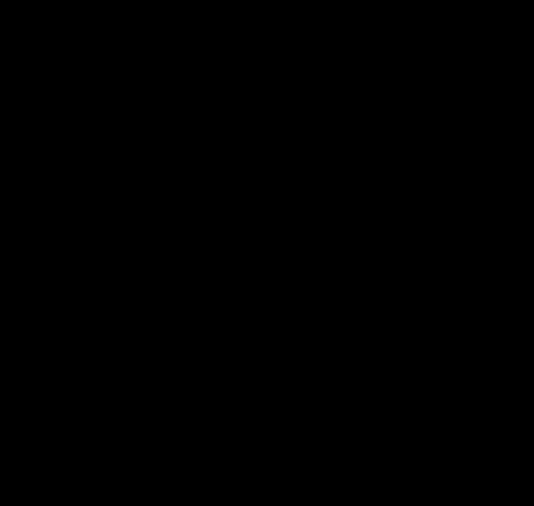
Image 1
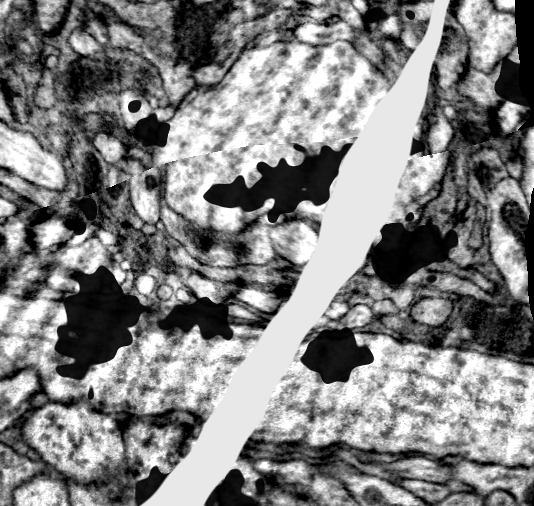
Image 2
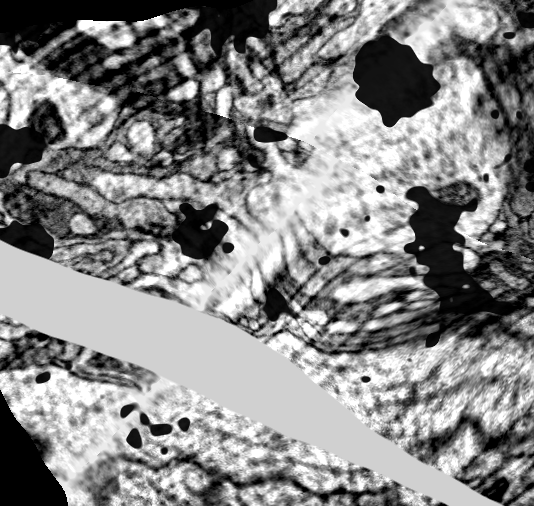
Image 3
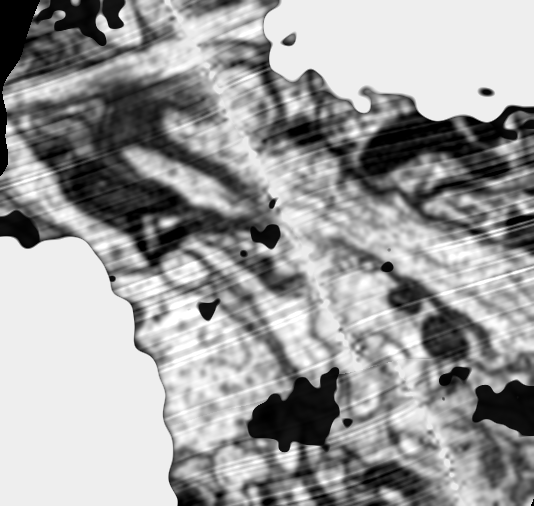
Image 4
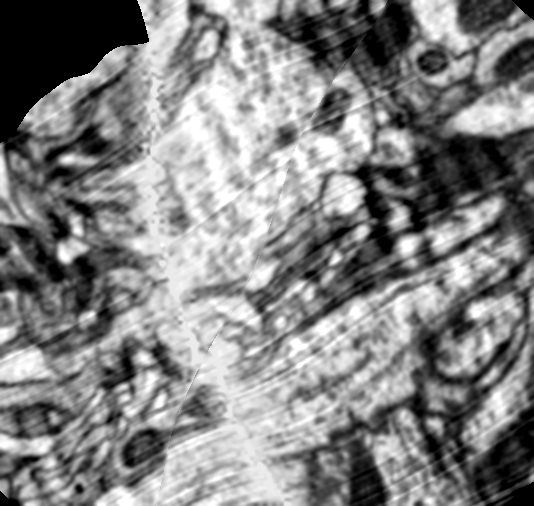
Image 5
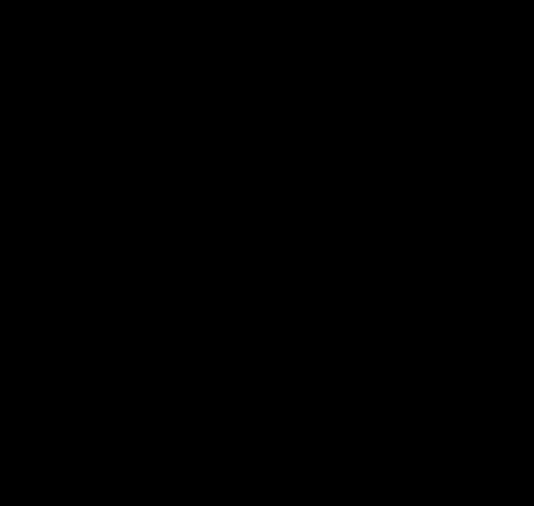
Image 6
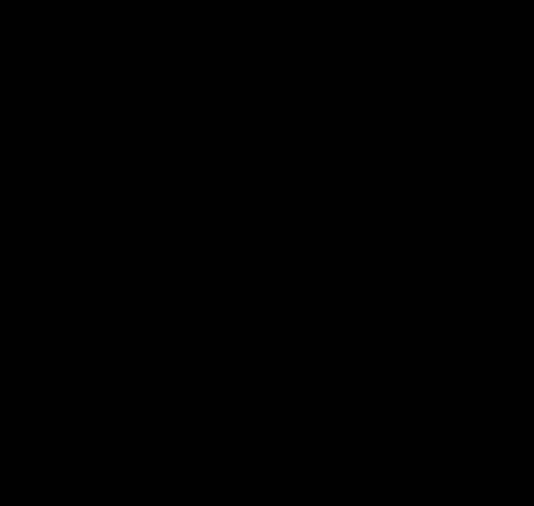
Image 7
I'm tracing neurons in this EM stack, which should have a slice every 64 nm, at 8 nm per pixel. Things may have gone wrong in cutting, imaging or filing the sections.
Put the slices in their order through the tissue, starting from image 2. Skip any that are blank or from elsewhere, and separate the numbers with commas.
2, 3, 5, 4

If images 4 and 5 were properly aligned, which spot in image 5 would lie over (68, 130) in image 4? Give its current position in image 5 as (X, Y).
(531, 161)

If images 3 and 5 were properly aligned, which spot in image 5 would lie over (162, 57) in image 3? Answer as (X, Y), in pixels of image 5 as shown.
(22, 232)

